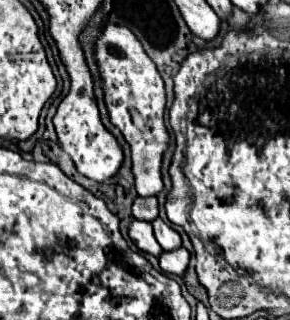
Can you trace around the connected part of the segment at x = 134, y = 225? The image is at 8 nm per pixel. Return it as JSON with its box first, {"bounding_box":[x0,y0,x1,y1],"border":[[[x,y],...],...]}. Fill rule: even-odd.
{"bounding_box":[129,220,163,256],"border":[[[133,220],[129,224],[129,238],[135,242],[135,246],[147,254],[159,256],[163,252],[163,248],[159,246],[159,242],[155,242],[155,234],[151,230],[151,224],[143,222],[143,220]]]}

